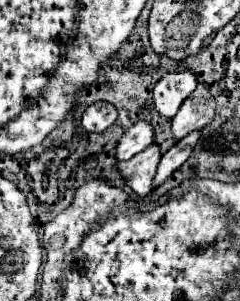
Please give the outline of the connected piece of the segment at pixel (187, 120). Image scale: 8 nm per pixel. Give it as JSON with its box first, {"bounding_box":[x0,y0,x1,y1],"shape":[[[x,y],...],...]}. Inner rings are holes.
{"bounding_box":[172,83,216,139],"shape":[[[198,83],[196,91],[188,95],[178,109],[178,115],[172,119],[172,133],[176,139],[186,137],[194,129],[206,127],[216,115],[216,99],[210,95],[210,89]]]}

